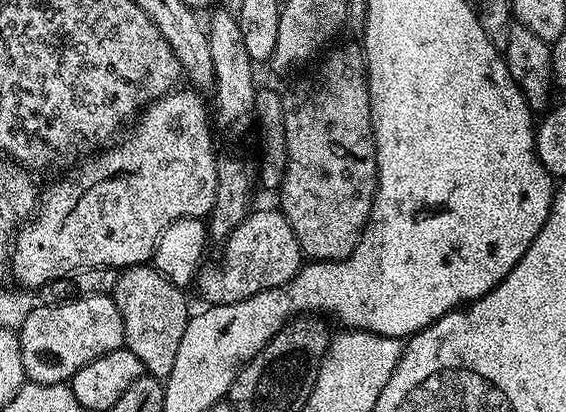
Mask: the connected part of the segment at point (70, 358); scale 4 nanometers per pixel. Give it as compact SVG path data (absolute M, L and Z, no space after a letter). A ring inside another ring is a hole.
M111 295L76 296L59 304L36 304L17 332L21 343L21 363L27 372L27 380L36 385L62 385L70 382L71 376L81 371L85 363L93 363L93 359L109 351L124 348L121 311L117 311L117 303Z

